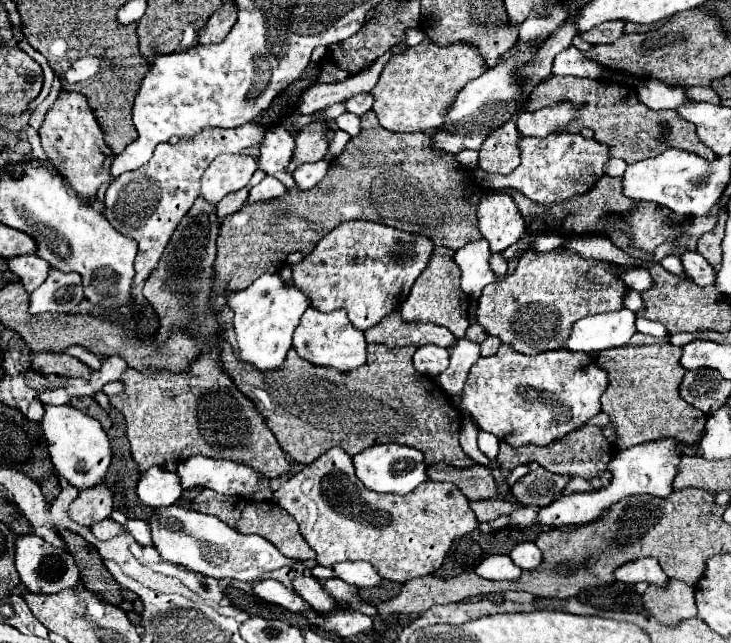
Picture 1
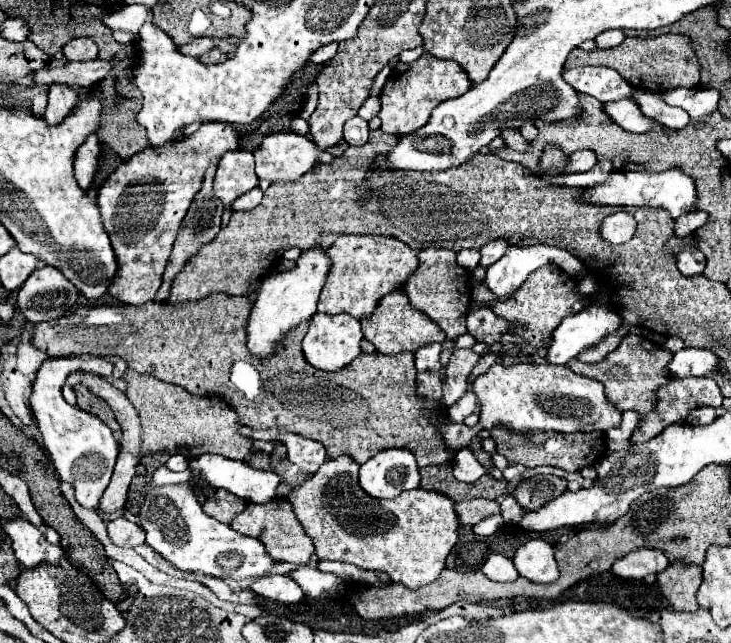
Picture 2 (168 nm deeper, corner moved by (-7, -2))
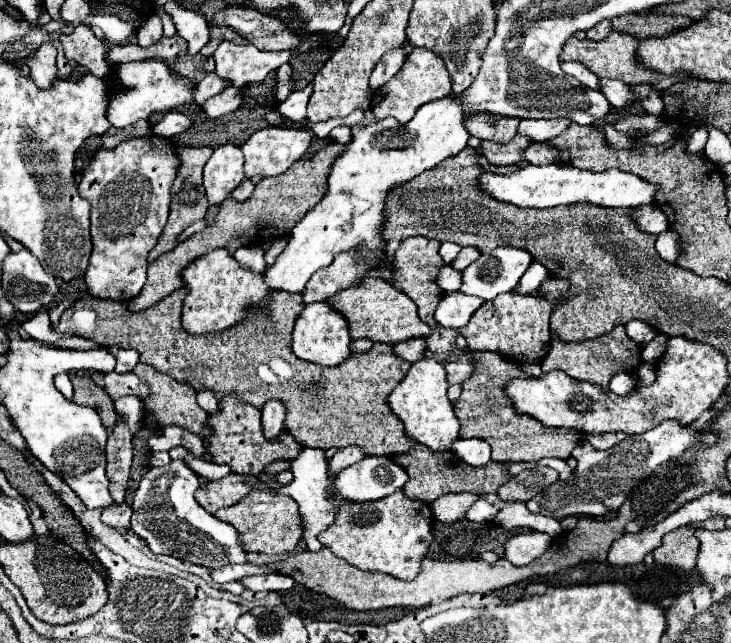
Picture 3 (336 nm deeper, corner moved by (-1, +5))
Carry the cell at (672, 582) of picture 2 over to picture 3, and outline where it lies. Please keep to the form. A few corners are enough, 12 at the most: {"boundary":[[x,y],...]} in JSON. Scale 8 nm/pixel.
{"boundary":[[681,526],[663,536],[655,564],[689,572],[699,540]]}

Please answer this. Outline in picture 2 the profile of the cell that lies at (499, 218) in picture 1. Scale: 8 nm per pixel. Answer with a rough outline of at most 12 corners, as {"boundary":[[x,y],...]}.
{"boundary":[[505,239],[485,245],[481,253],[481,267],[493,265],[509,245]]}

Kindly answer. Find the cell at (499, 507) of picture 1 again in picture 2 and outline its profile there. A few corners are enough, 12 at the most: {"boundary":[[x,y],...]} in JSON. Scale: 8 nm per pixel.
{"boundary":[[469,499],[455,505],[459,525],[499,513],[499,503]]}

